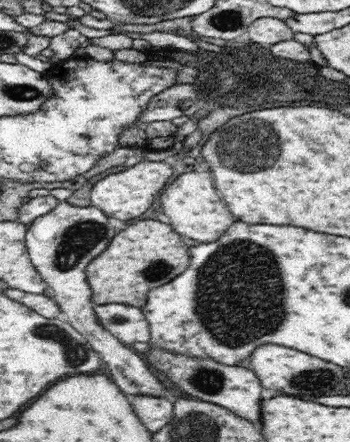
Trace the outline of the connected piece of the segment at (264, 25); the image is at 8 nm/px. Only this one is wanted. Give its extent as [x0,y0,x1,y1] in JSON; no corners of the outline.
[246,17,294,47]

